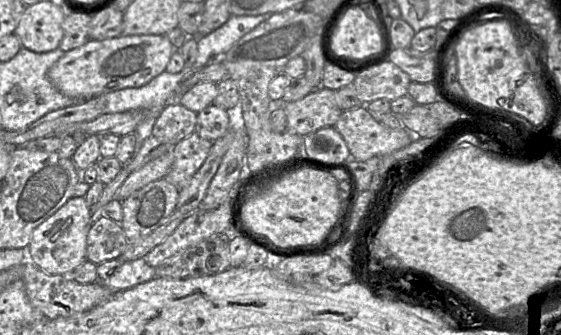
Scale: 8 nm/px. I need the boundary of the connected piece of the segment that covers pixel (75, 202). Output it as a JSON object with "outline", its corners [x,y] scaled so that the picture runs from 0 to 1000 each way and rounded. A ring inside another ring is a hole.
{"outline":[[[128,588],[125,591],[107,624],[103,624],[93,645],[75,663],[66,675],[55,704],[52,731],[46,740],[29,740],[29,743],[46,743],[46,779],[57,782],[68,800],[89,821],[127,821],[141,794],[153,779],[153,731],[155,731],[155,701],[157,690],[166,666],[162,666],[160,624],[152,600],[150,588]]]}

